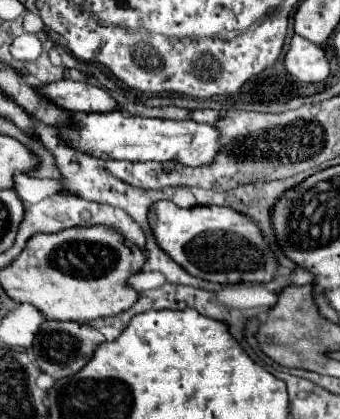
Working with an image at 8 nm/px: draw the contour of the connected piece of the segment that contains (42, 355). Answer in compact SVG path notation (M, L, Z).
M45 321L35 337L35 359L43 373L63 379L71 377L77 371L81 371L93 357L99 343L103 343L105 337L87 323L75 323L75 321Z

